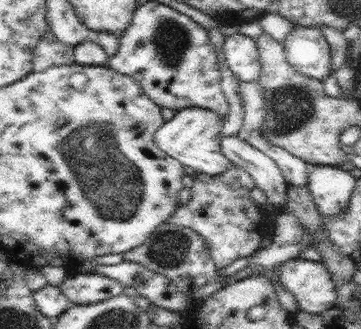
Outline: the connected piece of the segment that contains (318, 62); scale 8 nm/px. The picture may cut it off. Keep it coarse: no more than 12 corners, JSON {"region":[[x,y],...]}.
{"region":[[296,26],[287,58],[322,81],[333,75],[332,47],[321,27]]}

